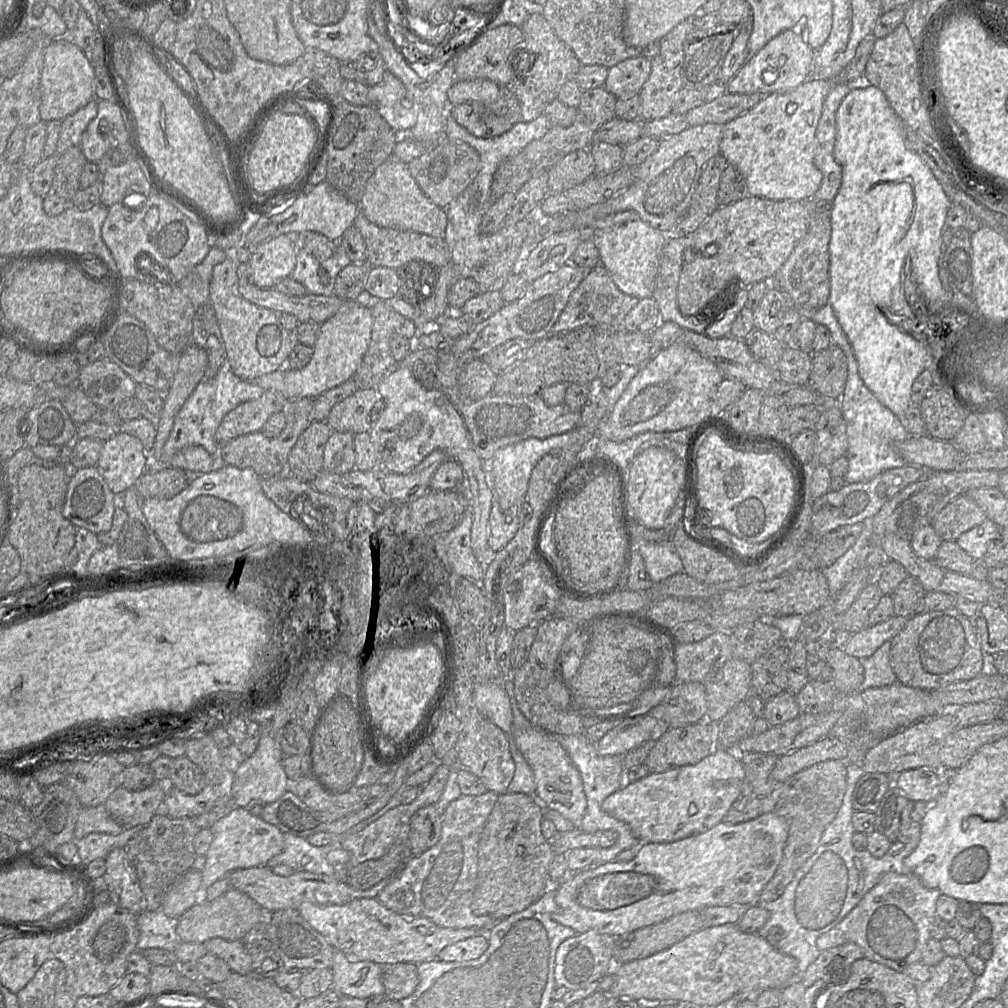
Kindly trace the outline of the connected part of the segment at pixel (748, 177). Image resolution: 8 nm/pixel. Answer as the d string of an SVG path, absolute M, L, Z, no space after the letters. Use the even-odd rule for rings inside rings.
M867 35L849 64L834 78L810 77L794 89L765 95L746 113L724 124L720 154L734 165L747 183L747 194L771 200L809 200L819 189L823 175L814 163L816 129L824 101L838 84L861 83L876 38Z

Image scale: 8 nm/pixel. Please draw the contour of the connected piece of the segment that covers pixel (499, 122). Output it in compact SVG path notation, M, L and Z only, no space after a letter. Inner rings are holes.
M500 86L498 98L493 102L468 101L448 107L448 115L464 127L469 133L479 138L492 138L508 131L521 121L520 103L509 86Z

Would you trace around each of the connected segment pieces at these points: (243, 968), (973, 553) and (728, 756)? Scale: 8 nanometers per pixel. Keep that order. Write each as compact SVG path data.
M211 938L203 944L208 953L224 960L232 972L245 975L252 971L252 959L246 949L246 940Z
M988 518L962 533L955 541L976 562L982 562L989 542L998 535L999 531L1000 527Z
M723 748L694 765L649 774L624 786L607 797L602 809L627 823L641 843L670 843L704 833L723 822L728 810L739 797L745 778L739 755Z

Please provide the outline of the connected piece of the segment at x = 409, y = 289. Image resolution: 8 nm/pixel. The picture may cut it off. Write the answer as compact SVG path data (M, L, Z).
M410 260L396 269L399 277L398 296L413 306L427 299L433 292L437 268L423 260Z

